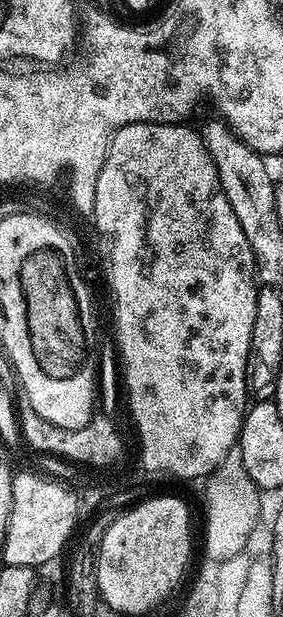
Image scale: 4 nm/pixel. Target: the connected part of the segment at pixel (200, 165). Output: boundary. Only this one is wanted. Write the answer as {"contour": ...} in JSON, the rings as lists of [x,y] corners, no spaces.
{"contour":[[[140,122],[121,128],[110,139],[106,157],[100,161],[96,178],[96,202],[92,213],[95,226],[110,239],[108,263],[114,273],[115,287],[118,288],[122,348],[125,349],[134,412],[137,412],[138,424],[142,428],[142,439],[146,445],[146,464],[149,464],[150,468],[178,473],[182,482],[198,479],[201,481],[210,476],[238,443],[238,435],[248,407],[246,363],[252,342],[252,321],[256,319],[256,298],[260,287],[254,270],[252,246],[248,246],[248,238],[244,238],[244,230],[240,230],[240,222],[236,214],[232,214],[232,206],[228,206],[228,198],[220,186],[218,168],[212,162],[201,135],[195,129],[193,132],[190,126],[186,122],[181,124]]]}

